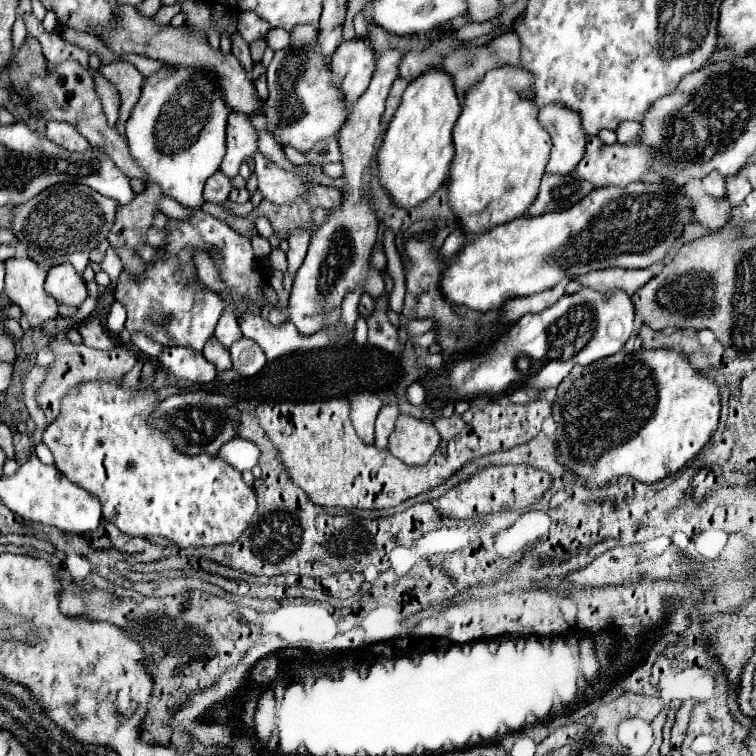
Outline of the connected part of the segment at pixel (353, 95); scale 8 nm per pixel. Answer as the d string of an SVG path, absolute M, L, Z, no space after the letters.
M356 39L348 45L340 45L332 55L332 81L342 91L348 107L354 105L354 101L368 89L374 67L376 55L368 39Z

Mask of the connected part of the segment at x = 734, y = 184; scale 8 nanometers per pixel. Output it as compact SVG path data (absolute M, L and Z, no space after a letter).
M738 173L738 175L732 175L732 177L726 179L726 199L734 207L740 205L750 191L752 191L752 187L750 187L750 183L748 183L748 179L744 175Z

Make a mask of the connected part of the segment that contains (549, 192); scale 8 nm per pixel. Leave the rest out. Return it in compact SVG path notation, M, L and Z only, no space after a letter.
M544 173L540 193L532 207L528 209L528 217L536 217L550 211L562 211L584 199L594 187L588 181L576 177L576 173L552 175Z

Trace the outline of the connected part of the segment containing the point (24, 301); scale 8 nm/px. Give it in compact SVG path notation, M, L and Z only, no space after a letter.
M12 257L4 261L6 267L6 287L4 293L12 303L22 307L26 319L34 329L42 321L58 315L58 303L44 291L46 271L40 269L30 257Z

